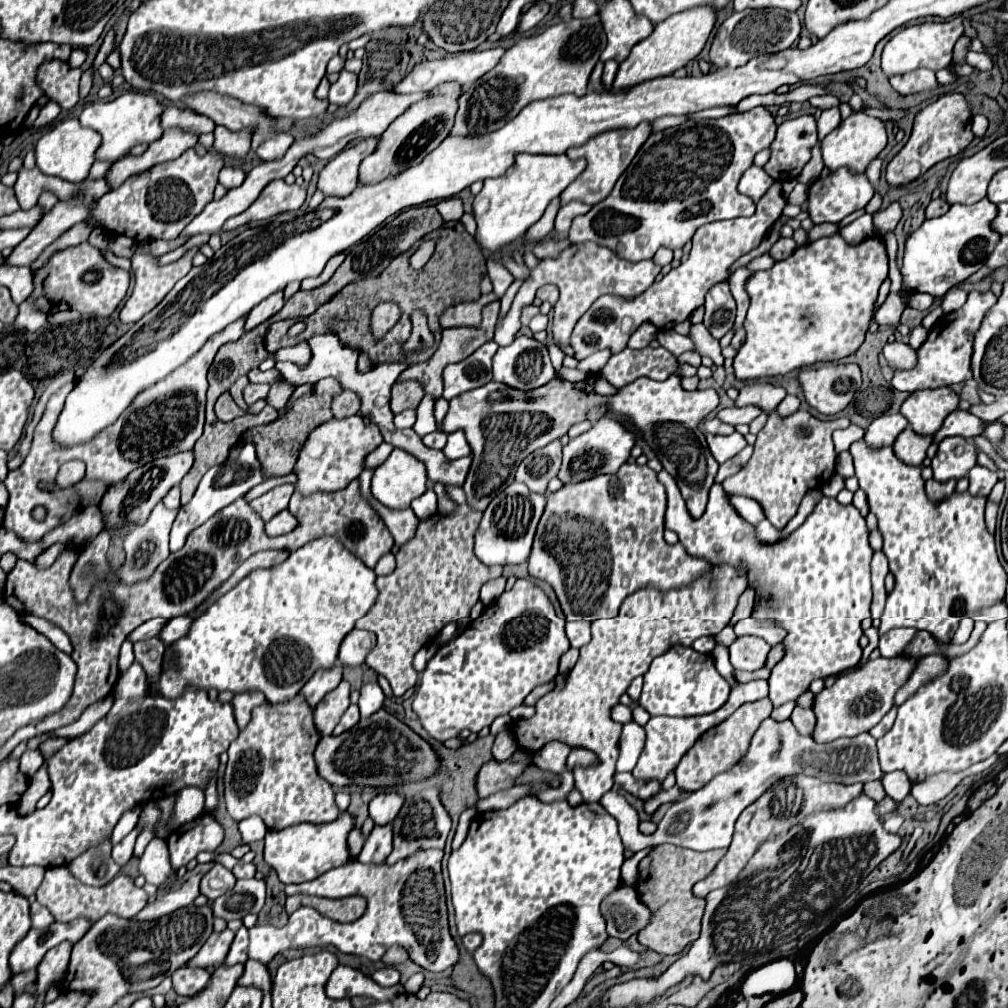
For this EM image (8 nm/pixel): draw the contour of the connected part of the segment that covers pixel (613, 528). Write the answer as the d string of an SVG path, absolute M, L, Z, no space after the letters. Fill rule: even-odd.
M625 463L615 475L599 475L579 485L563 485L547 497L545 513L539 521L533 549L529 555L529 575L549 583L559 599L567 621L595 621L615 617L623 599L641 587L655 587L661 591L693 583L711 565L703 559L689 557L683 545L667 545L664 539L667 495L657 475L647 465ZM555 517L581 517L597 525L583 525L583 521L555 521Z

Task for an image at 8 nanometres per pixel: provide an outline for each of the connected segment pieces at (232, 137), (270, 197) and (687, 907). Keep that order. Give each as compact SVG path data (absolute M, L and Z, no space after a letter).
M215 127L213 149L217 152L229 157L245 157L247 151L251 149L251 137L253 137L253 127L245 127L237 133L223 129L223 127Z
M281 179L273 181L271 185L265 187L265 191L257 197L257 201L247 211L243 211L237 217L227 219L221 231L233 231L251 221L261 221L261 219L269 219L285 211L295 211L305 203L305 195L307 195L305 189L301 189L295 183L287 185Z
M659 845L651 849L645 859L641 859L635 891L639 895L639 901L651 911L651 921L637 933L637 941L641 945L659 955L675 955L699 937L705 899L695 897L691 887L711 873L723 853L723 849L699 853L675 845Z

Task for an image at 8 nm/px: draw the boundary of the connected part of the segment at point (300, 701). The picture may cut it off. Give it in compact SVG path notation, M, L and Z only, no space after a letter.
M299 693L295 699L277 705L259 705L253 709L251 721L245 729L239 731L239 737L229 747L229 763L225 771L225 803L227 811L235 821L241 821L249 815L259 815L267 829L285 829L297 823L331 823L341 815L341 809L335 803L335 791L327 781L317 773L313 751L321 739L313 725L313 709Z

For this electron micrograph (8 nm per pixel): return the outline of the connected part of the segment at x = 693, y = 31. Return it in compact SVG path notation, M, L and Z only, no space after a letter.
M701 5L701 7L691 7L687 11L675 13L671 19L657 23L653 33L645 41L637 43L633 47L631 55L619 65L617 77L613 81L613 89L615 91L627 89L627 87L633 87L637 83L643 83L643 81L649 81L655 77L671 75L673 71L685 67L691 59L695 59L703 51L713 27L715 27L715 21L717 21L715 9L711 5Z

